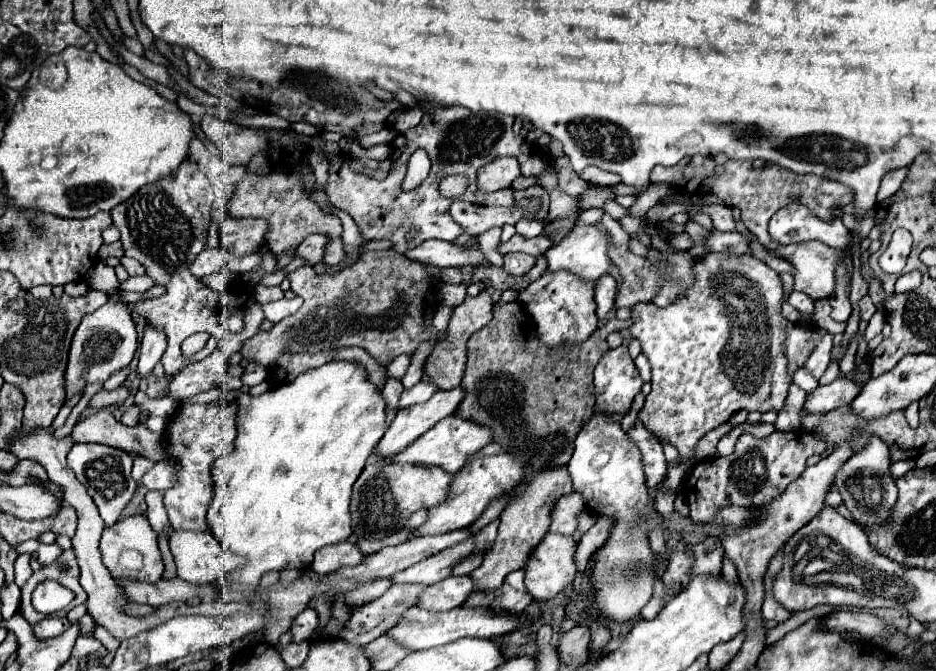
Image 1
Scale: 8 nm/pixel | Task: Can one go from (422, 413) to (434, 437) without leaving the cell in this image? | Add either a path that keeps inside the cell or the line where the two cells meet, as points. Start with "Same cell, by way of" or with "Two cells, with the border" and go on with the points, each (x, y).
Two cells, with the border (377, 457), (397, 455), (402, 449), (407, 448), (409, 444), (418, 440), (419, 436), (425, 435), (425, 432), (435, 426), (437, 422), (456, 413)

